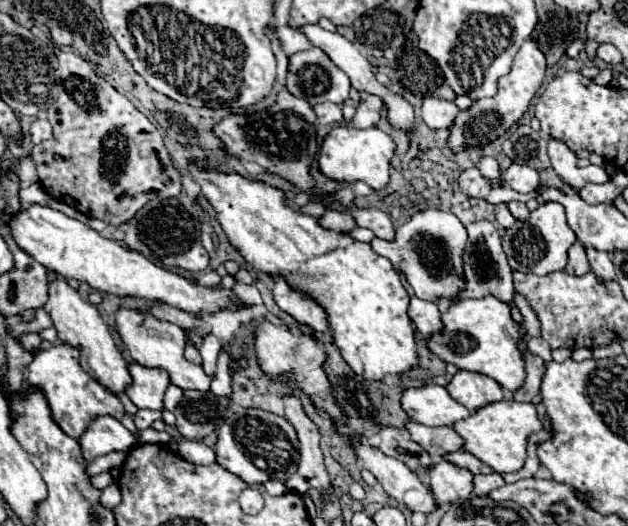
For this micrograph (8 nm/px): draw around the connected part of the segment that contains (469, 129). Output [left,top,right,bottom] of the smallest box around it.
[447,40,547,152]

